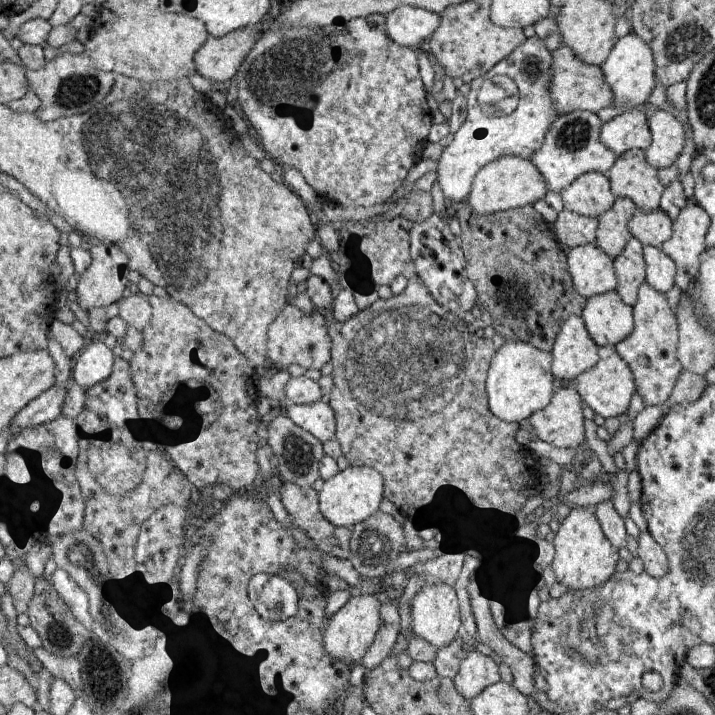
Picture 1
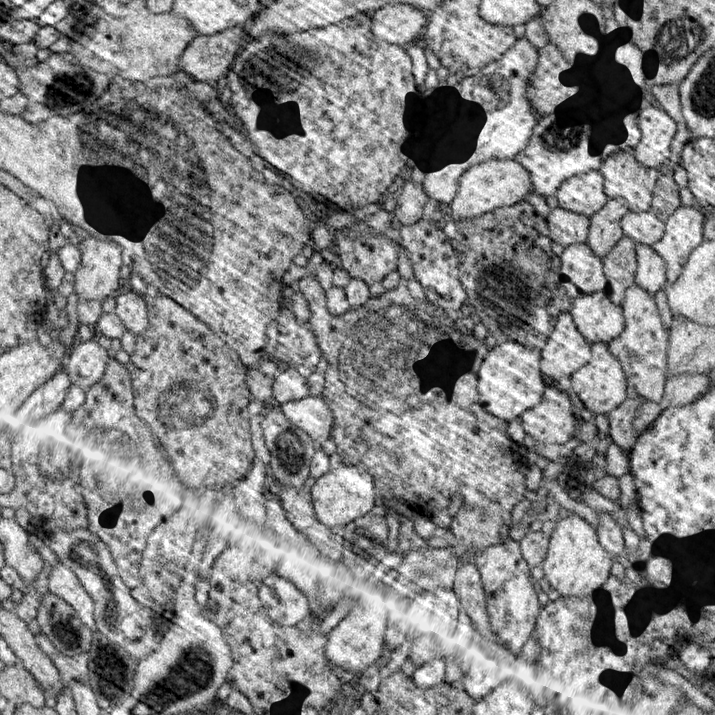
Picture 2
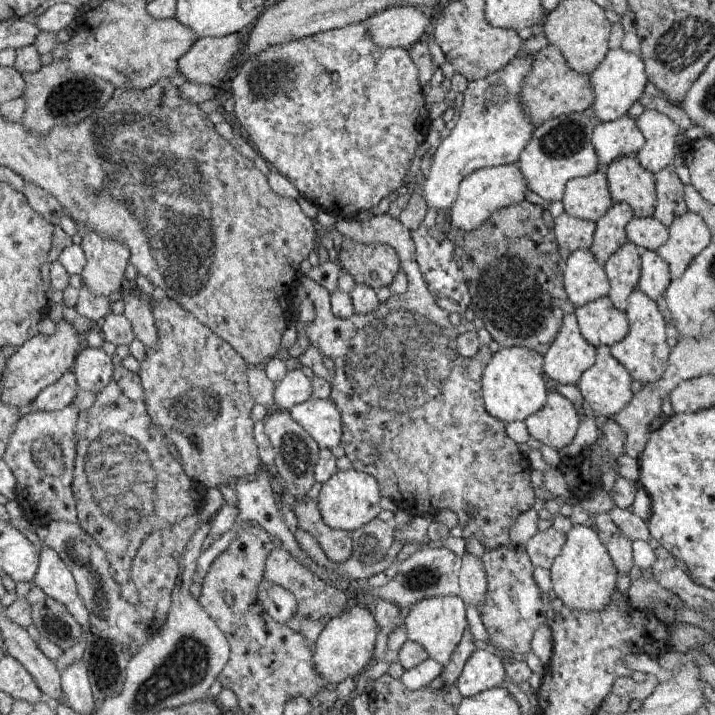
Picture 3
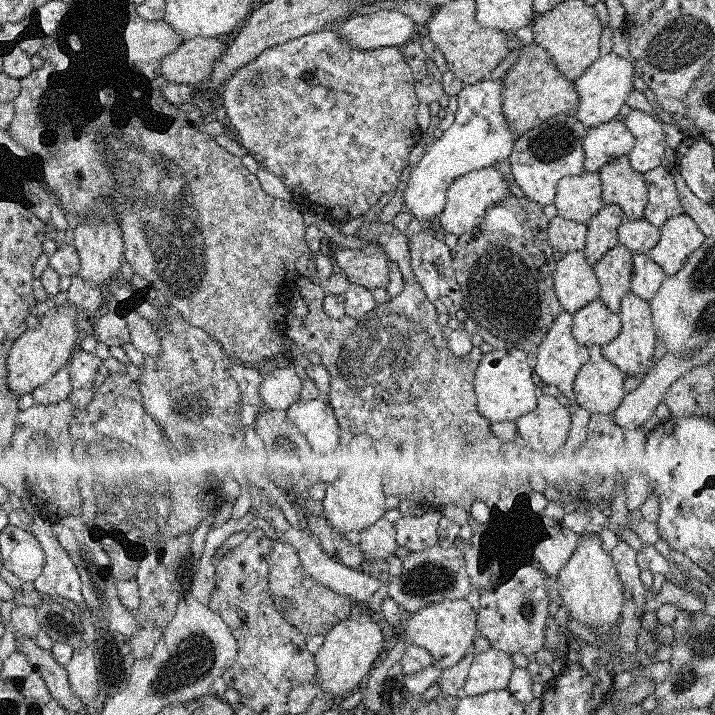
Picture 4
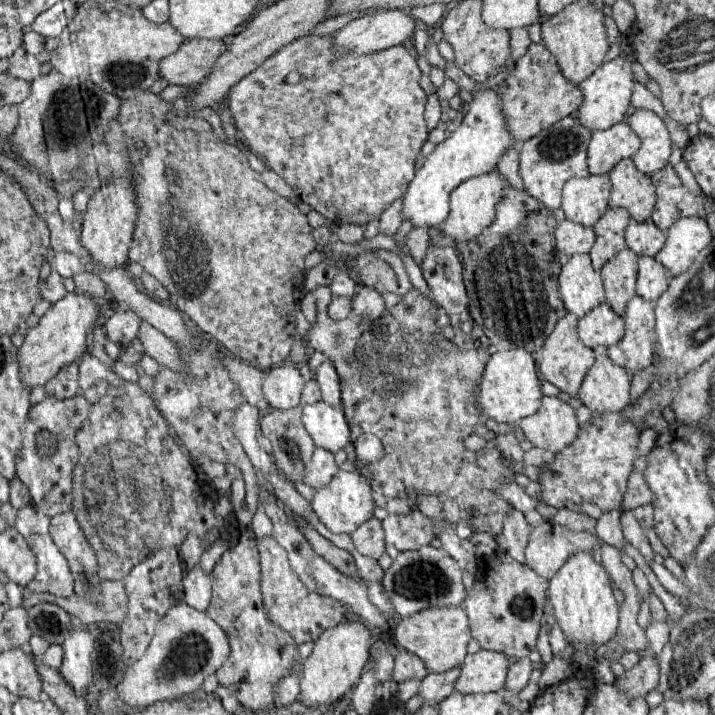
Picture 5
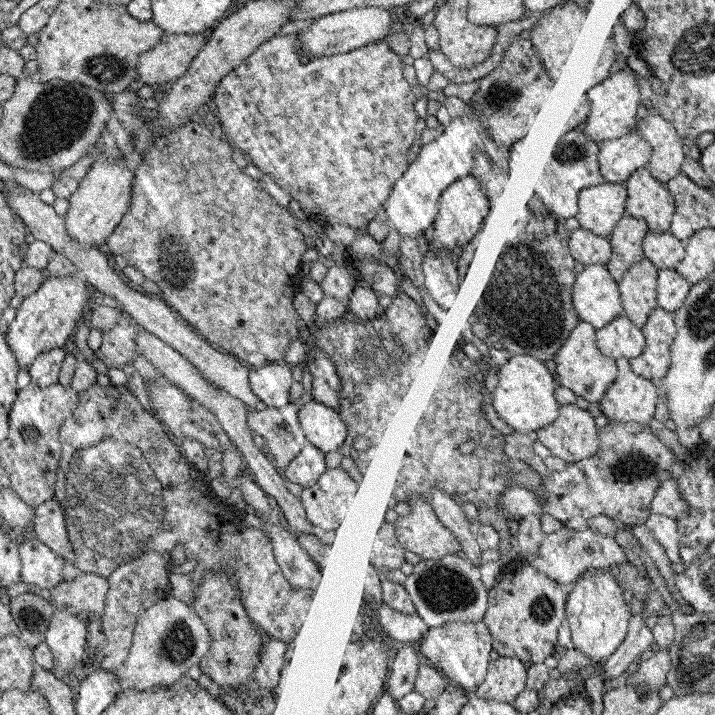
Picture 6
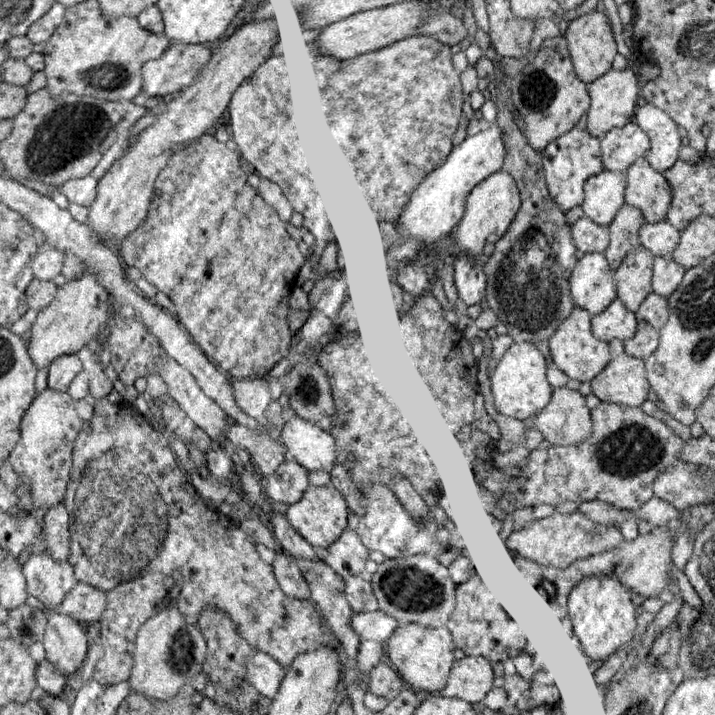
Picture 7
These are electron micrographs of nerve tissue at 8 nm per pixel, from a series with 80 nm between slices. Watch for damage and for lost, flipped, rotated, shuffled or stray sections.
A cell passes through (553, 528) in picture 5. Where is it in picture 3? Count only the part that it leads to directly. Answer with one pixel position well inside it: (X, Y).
(544, 548)

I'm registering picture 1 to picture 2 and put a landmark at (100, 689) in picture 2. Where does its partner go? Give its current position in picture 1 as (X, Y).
(94, 686)

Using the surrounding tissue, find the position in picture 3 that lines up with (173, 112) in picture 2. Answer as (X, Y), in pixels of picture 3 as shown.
(179, 115)

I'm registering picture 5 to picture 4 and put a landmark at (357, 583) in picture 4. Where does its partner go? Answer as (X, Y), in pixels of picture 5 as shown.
(350, 583)

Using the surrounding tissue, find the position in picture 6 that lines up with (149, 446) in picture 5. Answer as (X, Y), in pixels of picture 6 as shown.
(136, 440)

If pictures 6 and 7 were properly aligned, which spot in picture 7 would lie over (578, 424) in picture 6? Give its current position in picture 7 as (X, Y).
(573, 407)

